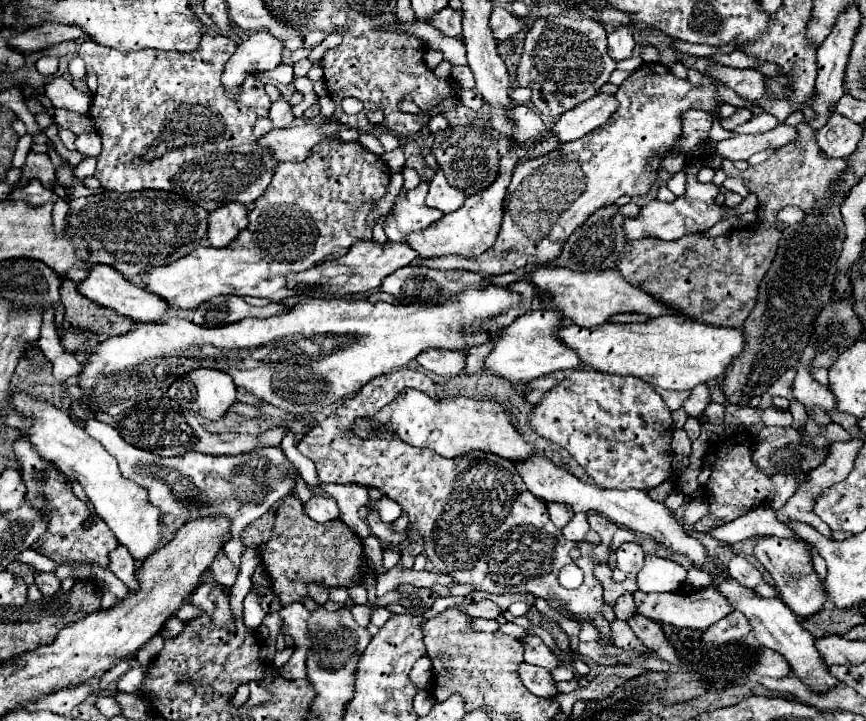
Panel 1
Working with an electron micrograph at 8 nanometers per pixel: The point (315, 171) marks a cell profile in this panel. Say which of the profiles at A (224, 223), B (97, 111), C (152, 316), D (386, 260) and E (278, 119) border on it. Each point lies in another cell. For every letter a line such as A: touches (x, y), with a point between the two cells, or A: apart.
A: touches (236, 237)
B: touches (269, 183)
C: touches (157, 295)
D: touches (316, 265)
E: apart

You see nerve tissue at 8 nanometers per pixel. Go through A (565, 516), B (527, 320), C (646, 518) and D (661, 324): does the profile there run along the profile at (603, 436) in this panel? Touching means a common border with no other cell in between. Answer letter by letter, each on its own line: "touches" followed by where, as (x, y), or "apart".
A: apart
B: touches (573, 370)
C: touches (620, 489)
D: touches (623, 375)

